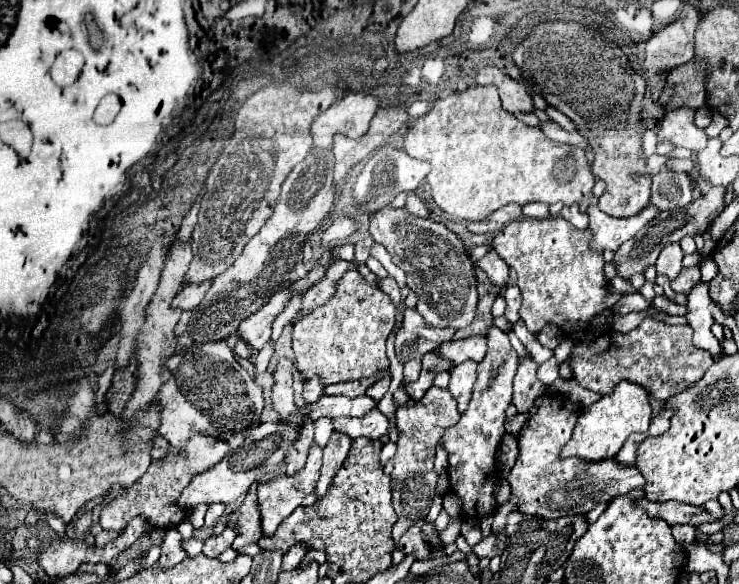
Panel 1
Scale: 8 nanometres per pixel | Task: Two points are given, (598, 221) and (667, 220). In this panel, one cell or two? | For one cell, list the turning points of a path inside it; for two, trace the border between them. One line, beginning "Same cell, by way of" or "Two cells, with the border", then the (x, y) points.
Two cells, with the border (615, 252), (623, 243), (636, 237), (637, 233), (649, 221), (652, 221), (655, 215), (658, 215), (658, 212)

